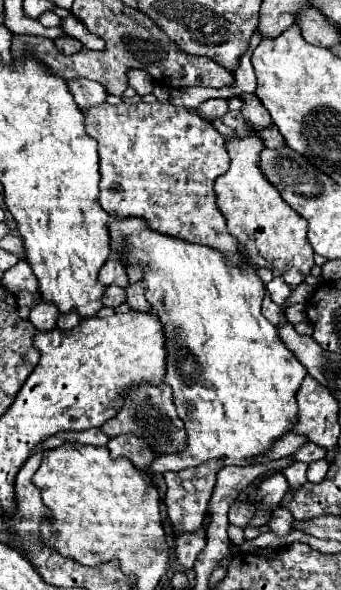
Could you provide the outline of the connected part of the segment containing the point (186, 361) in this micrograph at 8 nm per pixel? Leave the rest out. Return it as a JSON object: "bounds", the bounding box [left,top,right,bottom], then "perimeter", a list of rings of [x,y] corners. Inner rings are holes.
{"bounds":[108,216,306,472],"perimeter":[[[110,216],[108,220],[108,232],[110,232],[110,248],[112,248],[112,254],[122,262],[122,266],[128,266],[128,264],[140,264],[142,270],[144,270],[144,276],[142,276],[142,286],[146,290],[146,300],[152,304],[152,310],[154,314],[158,316],[158,320],[162,322],[164,326],[164,336],[166,336],[166,378],[164,382],[168,382],[174,390],[174,404],[176,404],[176,412],[178,416],[182,418],[184,426],[186,426],[186,432],[188,432],[188,446],[180,452],[180,454],[172,454],[172,456],[162,456],[158,458],[156,462],[152,462],[152,472],[180,472],[184,468],[190,468],[190,466],[198,466],[210,458],[220,458],[220,456],[226,456],[226,466],[228,464],[236,464],[236,466],[244,466],[248,464],[248,458],[252,456],[258,456],[258,454],[264,454],[272,442],[276,438],[280,438],[284,432],[292,430],[292,424],[294,424],[294,418],[296,418],[296,404],[294,404],[294,394],[296,390],[300,388],[304,376],[306,376],[306,368],[298,362],[298,358],[294,358],[294,354],[290,354],[290,350],[286,350],[286,346],[282,346],[282,340],[278,338],[278,330],[262,316],[262,298],[266,294],[266,288],[264,288],[264,282],[260,280],[258,272],[256,272],[256,266],[252,262],[248,262],[246,254],[240,250],[240,262],[234,264],[230,258],[226,258],[226,254],[222,254],[220,250],[214,250],[210,246],[202,246],[202,244],[192,244],[192,242],[184,242],[182,238],[170,238],[158,230],[152,230],[150,224],[144,220],[144,218],[114,218]]]}

